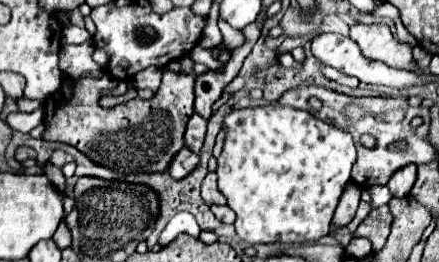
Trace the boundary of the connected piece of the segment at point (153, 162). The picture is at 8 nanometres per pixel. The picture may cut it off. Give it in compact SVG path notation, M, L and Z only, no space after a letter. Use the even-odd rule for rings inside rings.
M164 69L162 85L150 101L130 99L114 109L102 109L98 105L100 93L112 89L118 81L104 73L100 79L84 77L80 81L64 83L58 97L46 101L46 131L42 139L64 141L78 147L92 161L112 169L126 171L164 171L168 169L170 157L184 147L186 121L194 113L194 75Z

